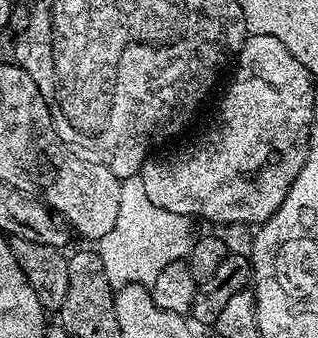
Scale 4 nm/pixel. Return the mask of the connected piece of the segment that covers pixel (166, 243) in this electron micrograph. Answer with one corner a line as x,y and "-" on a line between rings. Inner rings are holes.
130,176
122,181
120,190
120,210
116,214
116,226
108,230
103,240
97,241
96,250
100,258
106,263
106,273
112,282
150,282
164,264
171,264
177,260
186,260
187,252
193,246
196,239
193,223
188,222
187,217
172,214
172,210
160,210
153,202
146,200
144,186
138,176

